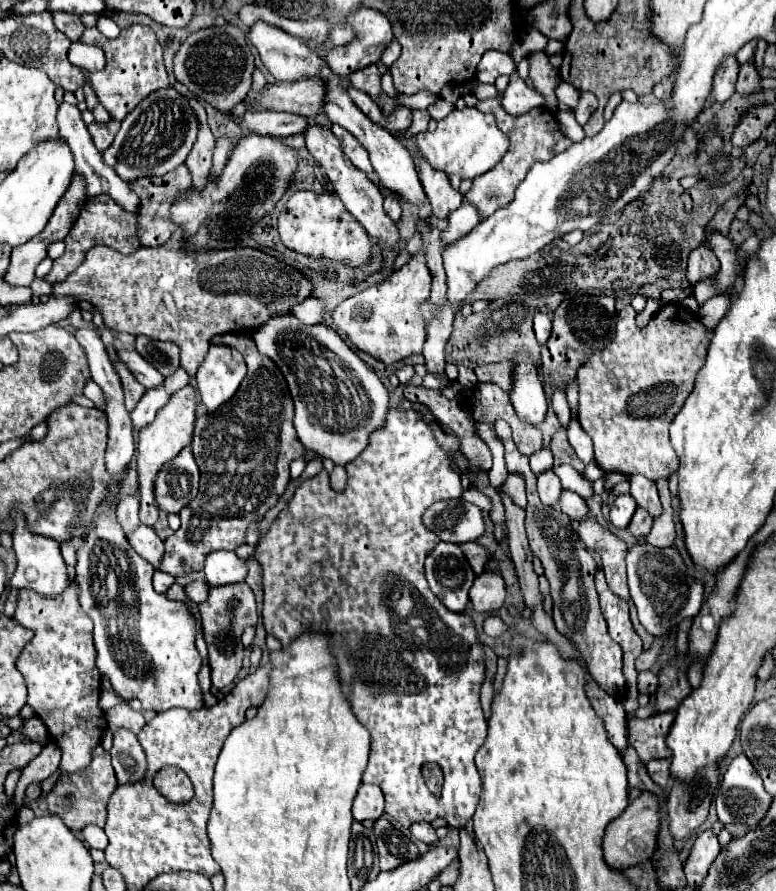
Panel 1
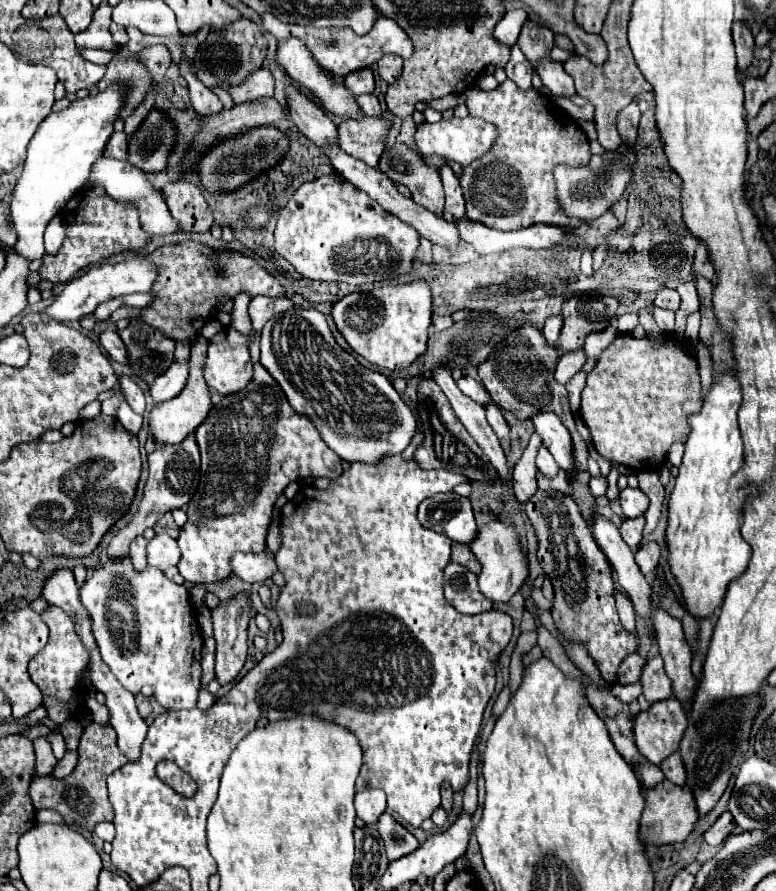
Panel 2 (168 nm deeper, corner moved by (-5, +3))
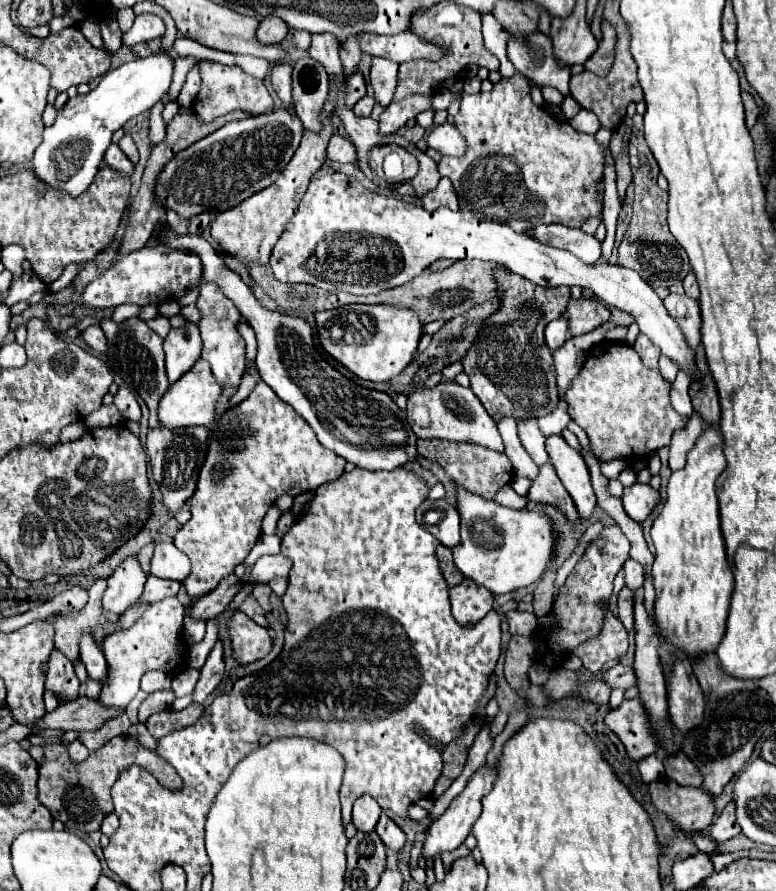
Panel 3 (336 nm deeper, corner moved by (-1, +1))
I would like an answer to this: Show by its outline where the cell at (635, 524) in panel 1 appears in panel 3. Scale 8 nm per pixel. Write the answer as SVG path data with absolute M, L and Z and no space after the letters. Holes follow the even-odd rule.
M605 527L595 539L579 563L575 565L575 571L567 577L565 585L557 591L555 603L553 603L553 623L543 629L539 627L533 633L535 639L535 663L541 663L545 669L553 671L563 665L563 661L569 657L569 653L585 643L587 639L593 639L593 635L601 633L601 623L605 619L605 607L609 605L611 591L613 591L613 579L621 571L623 563L629 559L629 541L625 539L623 531L615 527Z

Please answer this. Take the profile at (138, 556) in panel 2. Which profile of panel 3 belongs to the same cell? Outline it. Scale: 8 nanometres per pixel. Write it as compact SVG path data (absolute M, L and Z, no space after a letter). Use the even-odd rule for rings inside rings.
M137 557L125 559L111 579L107 579L107 589L101 599L103 611L123 615L141 597L145 579L147 577L139 567Z

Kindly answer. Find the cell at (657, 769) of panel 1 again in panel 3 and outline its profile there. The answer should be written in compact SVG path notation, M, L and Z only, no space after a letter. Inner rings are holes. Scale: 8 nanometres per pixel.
M679 751L677 755L665 757L663 763L665 763L667 777L673 779L675 783L685 787L701 787L701 773L697 771L697 767L693 767L691 759L683 751Z

